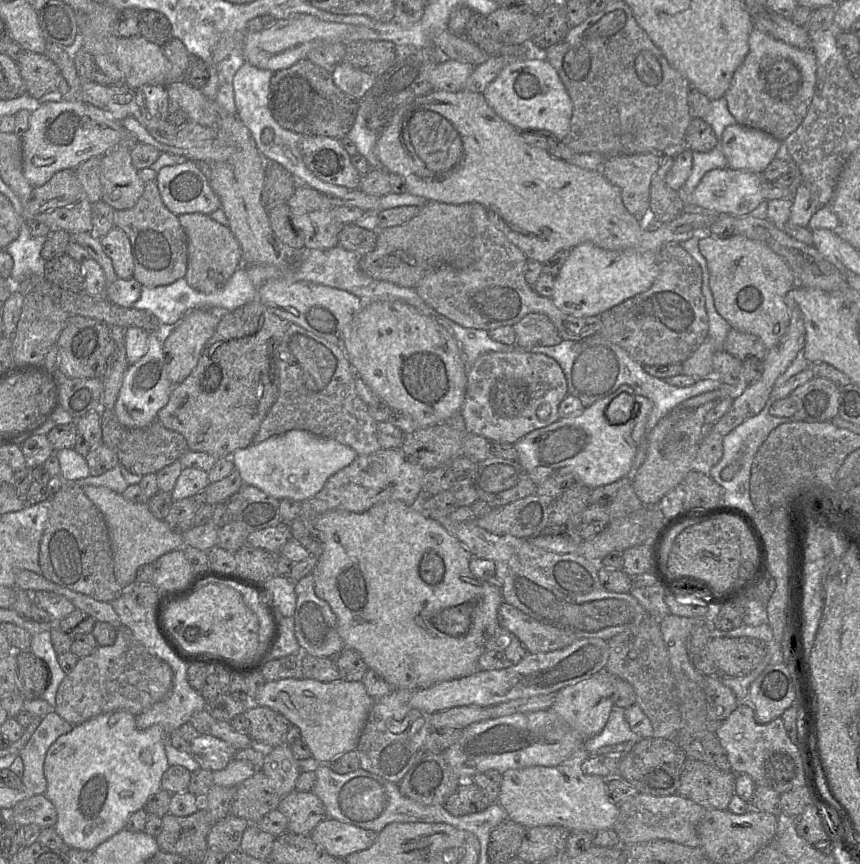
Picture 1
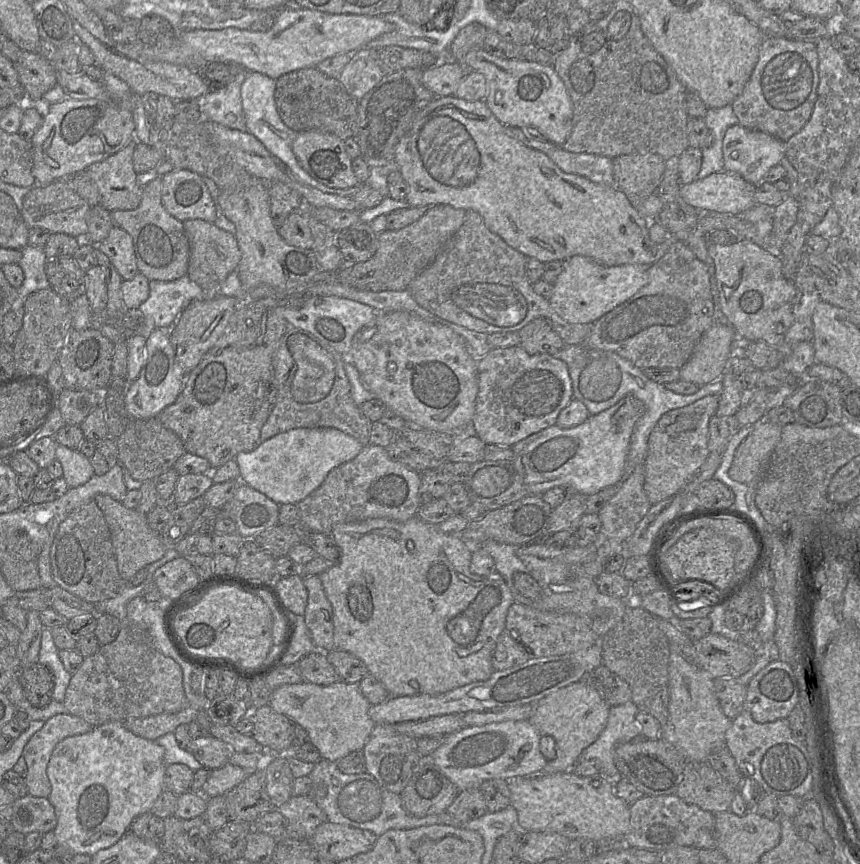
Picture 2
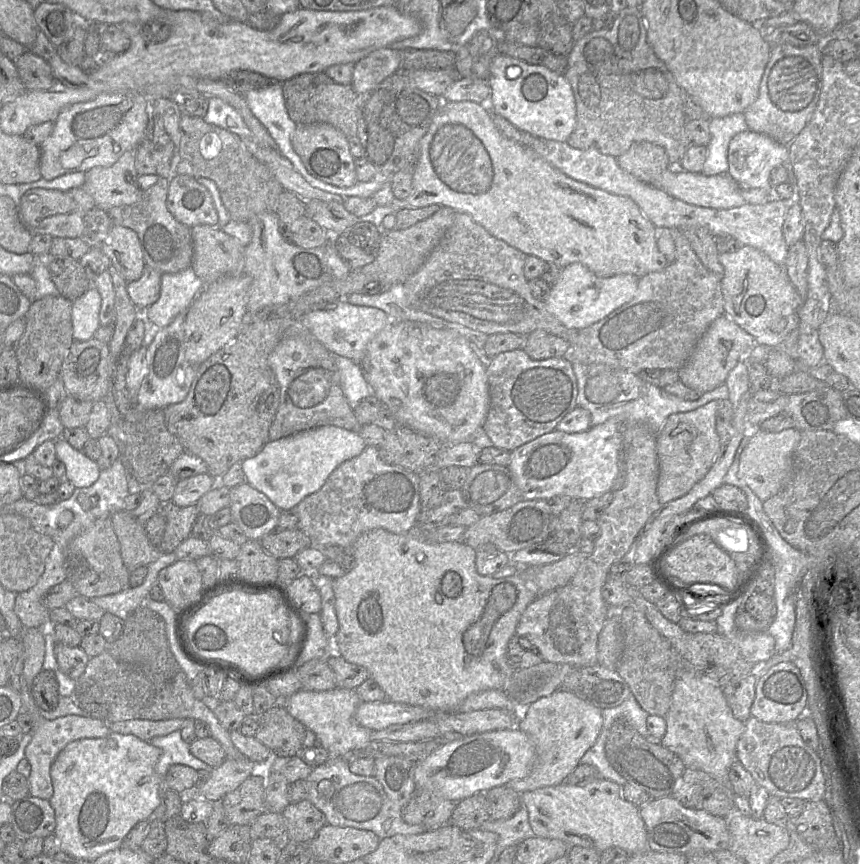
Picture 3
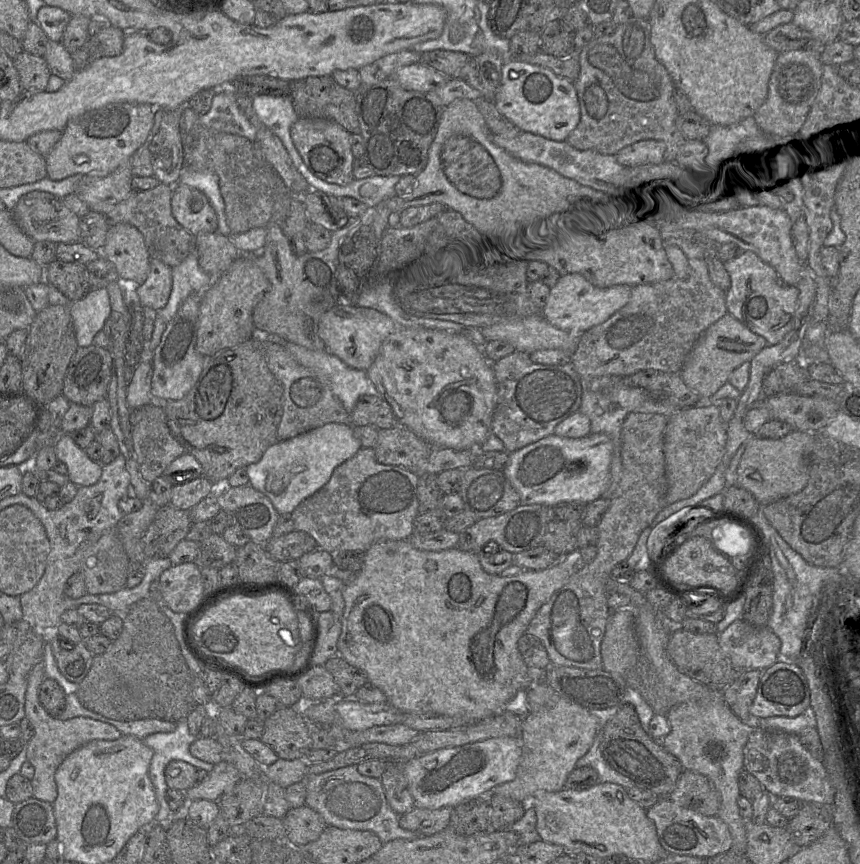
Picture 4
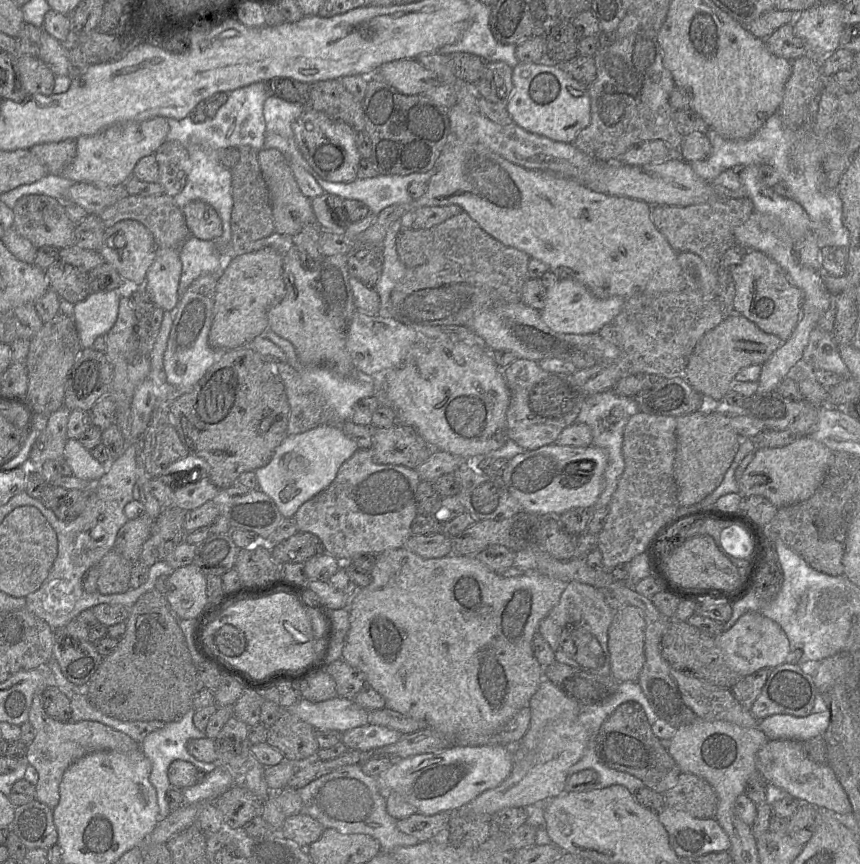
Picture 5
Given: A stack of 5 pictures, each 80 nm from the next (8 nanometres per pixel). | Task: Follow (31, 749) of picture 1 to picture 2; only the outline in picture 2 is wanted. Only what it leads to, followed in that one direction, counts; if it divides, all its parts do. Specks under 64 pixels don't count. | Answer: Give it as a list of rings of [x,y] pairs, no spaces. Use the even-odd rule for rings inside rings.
[[[61,713],[52,716],[25,745],[22,757],[27,765],[24,777],[27,795],[48,798],[51,784],[47,765],[54,747],[64,738],[89,732],[93,726],[80,717]]]

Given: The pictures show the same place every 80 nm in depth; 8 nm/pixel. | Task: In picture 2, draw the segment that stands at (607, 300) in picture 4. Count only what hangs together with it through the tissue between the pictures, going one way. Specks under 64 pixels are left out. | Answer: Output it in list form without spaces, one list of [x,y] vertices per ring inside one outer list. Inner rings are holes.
[[[577,255],[567,260],[565,269],[553,284],[551,307],[570,323],[593,323],[634,296],[648,283],[648,268],[635,264],[607,267],[591,258]]]

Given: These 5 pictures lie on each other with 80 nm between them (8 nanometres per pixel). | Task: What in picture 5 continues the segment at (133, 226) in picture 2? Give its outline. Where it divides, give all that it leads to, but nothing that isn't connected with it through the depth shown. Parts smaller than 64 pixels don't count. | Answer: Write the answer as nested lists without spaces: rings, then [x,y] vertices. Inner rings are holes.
[[[165,193],[152,196],[128,195],[98,214],[106,228],[122,220],[136,220],[153,235],[157,247],[179,249],[191,236],[175,199]]]

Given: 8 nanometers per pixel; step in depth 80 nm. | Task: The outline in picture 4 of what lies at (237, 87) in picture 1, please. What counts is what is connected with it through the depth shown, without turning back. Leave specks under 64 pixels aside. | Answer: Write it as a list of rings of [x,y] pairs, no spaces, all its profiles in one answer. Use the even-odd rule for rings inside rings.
[[[259,94],[252,97],[252,106],[261,122],[279,139],[275,131],[277,127],[289,132],[289,142],[293,146],[291,127],[300,118],[296,113],[290,96],[274,96]]]

